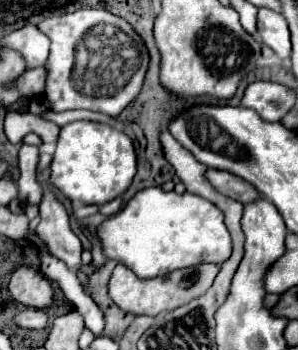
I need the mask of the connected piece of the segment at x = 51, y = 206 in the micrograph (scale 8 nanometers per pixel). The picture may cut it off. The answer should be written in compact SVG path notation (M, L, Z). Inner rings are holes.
M37 173L37 183L43 189L43 199L39 205L41 223L35 231L39 231L39 237L49 245L49 251L57 259L65 261L71 271L75 271L81 265L81 241L71 231L69 213L65 205L57 199L55 189L47 179L49 173Z

